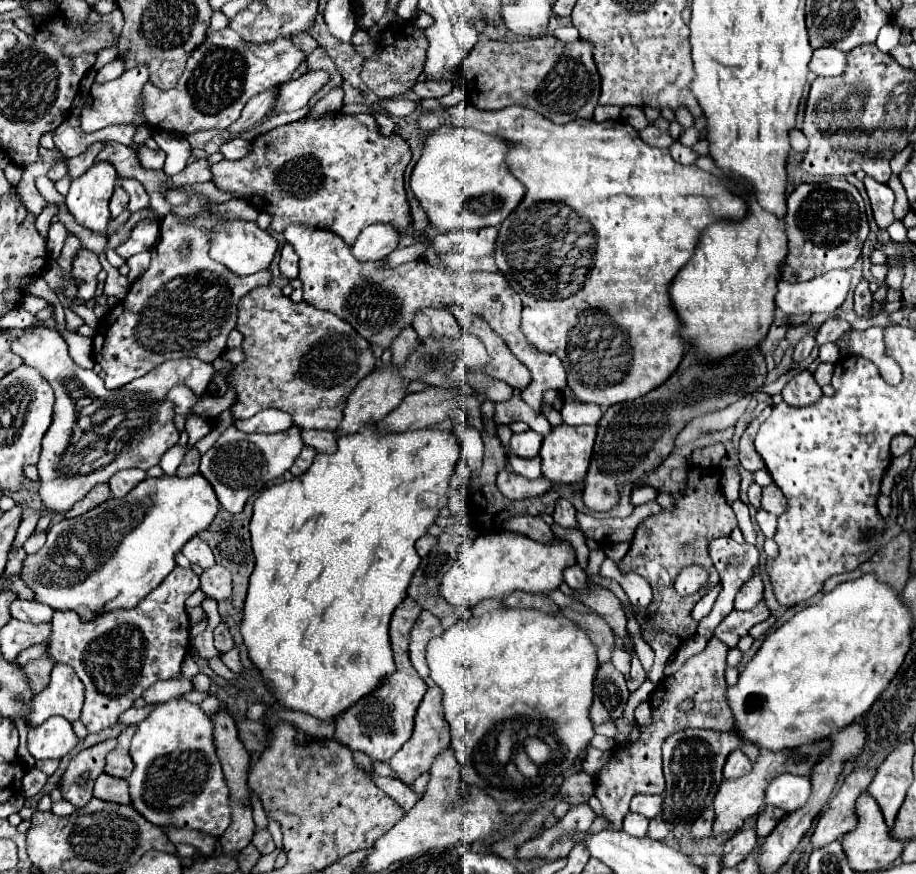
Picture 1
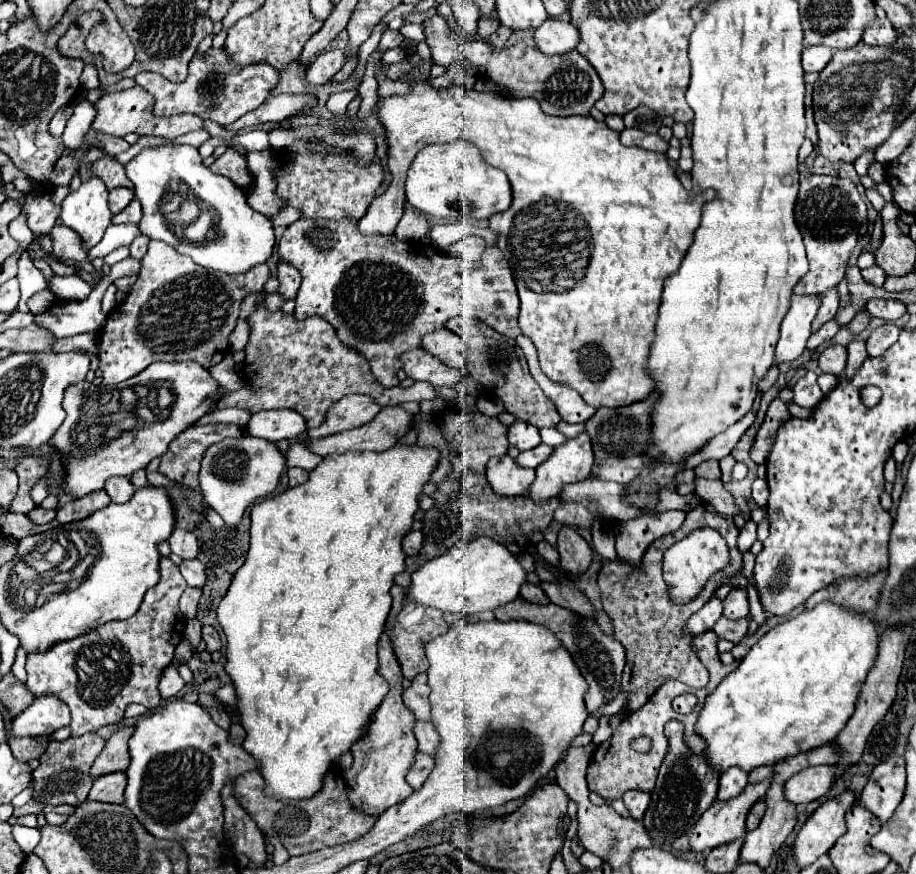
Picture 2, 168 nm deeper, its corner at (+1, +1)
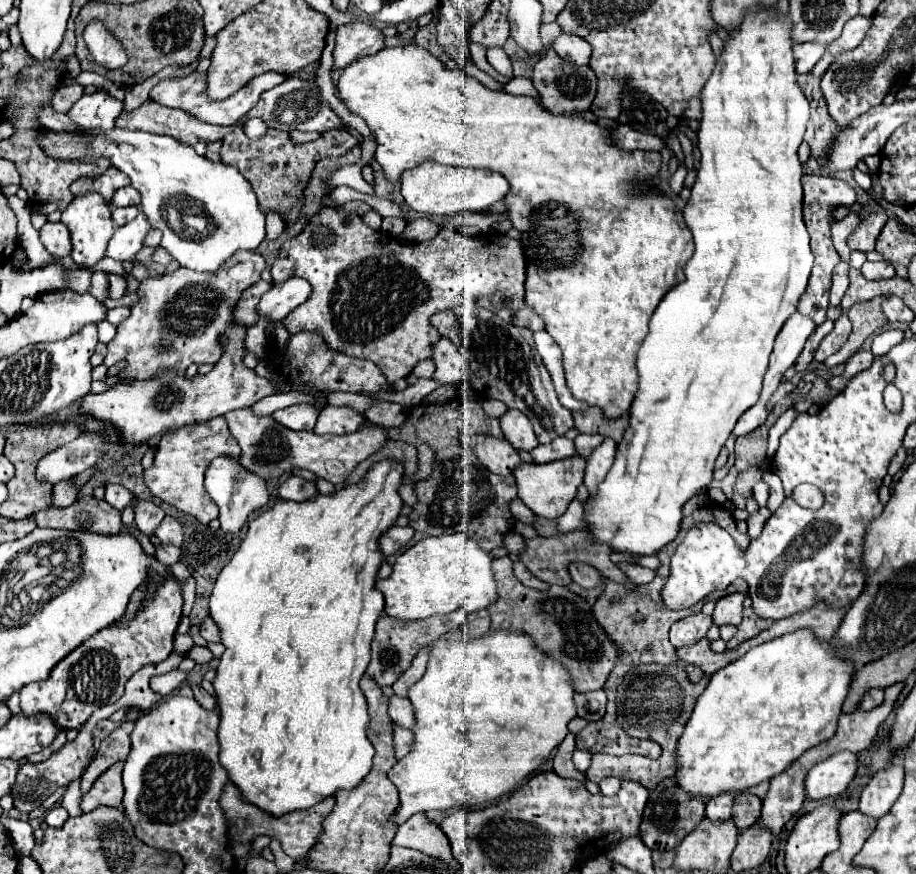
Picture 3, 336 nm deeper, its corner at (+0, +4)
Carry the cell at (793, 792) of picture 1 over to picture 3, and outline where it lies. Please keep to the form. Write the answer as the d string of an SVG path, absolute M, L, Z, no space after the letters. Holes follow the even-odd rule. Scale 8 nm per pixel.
M838 751L826 761L818 763L806 775L806 795L810 799L836 797L846 791L850 781L856 777L858 755L852 751Z

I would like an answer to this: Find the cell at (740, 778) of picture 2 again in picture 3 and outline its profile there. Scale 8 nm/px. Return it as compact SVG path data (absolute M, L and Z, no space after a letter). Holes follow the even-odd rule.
M718 795L706 803L706 819L720 821L730 819L732 815L732 799L734 795Z

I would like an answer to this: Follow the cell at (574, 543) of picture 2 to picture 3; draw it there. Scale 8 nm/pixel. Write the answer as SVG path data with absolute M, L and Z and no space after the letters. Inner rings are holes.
M572 563L570 575L572 575L572 581L584 589L594 589L594 587L602 585L600 573L592 565L586 565L586 563Z

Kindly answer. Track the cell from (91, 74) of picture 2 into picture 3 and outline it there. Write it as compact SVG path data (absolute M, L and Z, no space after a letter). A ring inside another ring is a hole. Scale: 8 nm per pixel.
M60 85L52 97L52 107L58 113L68 113L68 109L84 95L84 87L82 85Z

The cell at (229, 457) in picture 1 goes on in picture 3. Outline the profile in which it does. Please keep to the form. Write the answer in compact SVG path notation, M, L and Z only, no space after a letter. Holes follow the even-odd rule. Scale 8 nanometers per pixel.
M214 459L214 463L206 471L206 489L210 497L218 503L220 507L220 529L226 533L238 533L248 517L264 507L268 503L268 491L266 491L266 481L258 479L258 475L246 471L238 459Z

